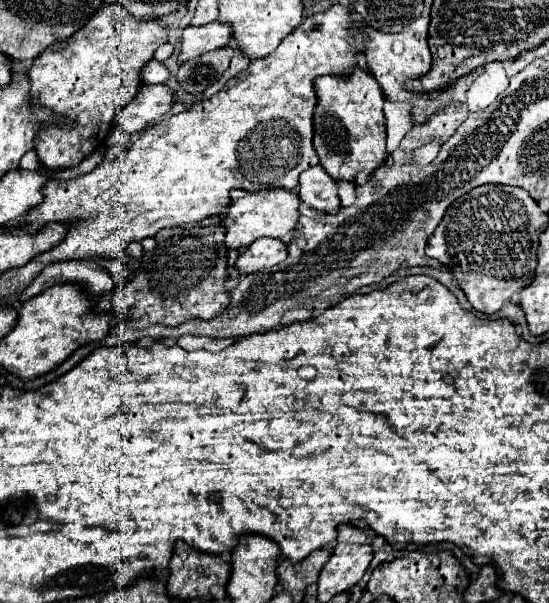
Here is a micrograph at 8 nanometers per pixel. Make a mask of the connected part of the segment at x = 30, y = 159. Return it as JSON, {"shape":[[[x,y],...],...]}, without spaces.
{"shape":[[[36,150],[26,152],[26,154],[22,156],[20,166],[22,166],[24,170],[38,170],[38,168],[40,168],[40,162],[38,162],[38,154],[36,154]]]}

